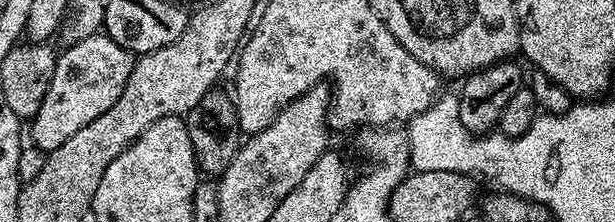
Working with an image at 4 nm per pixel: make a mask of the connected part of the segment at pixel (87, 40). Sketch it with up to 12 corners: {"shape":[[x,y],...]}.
{"shape":[[105,33],[56,58],[29,123],[44,153],[113,109],[136,56]]}

